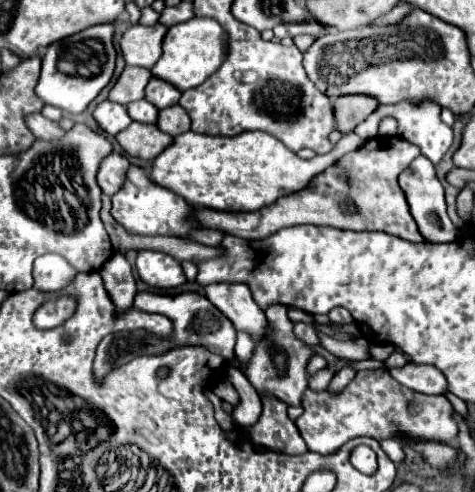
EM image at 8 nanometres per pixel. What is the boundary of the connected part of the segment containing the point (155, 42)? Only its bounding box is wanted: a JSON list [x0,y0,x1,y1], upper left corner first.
[120,23,166,69]

